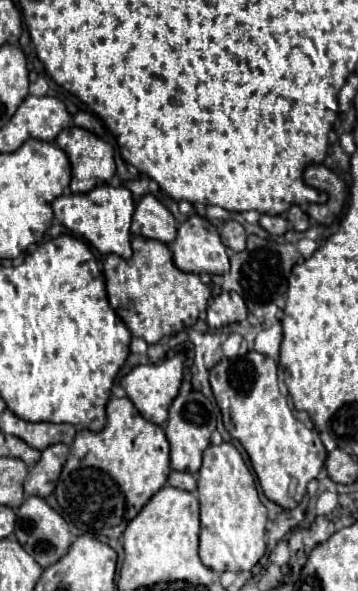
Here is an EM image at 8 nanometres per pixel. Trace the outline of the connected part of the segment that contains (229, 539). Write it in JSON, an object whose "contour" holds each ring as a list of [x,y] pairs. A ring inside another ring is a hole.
{"contour":[[[223,442],[219,446],[207,446],[203,452],[203,466],[199,468],[197,492],[201,504],[201,562],[215,572],[251,570],[265,554],[267,508],[259,500],[250,468],[233,444]]]}

